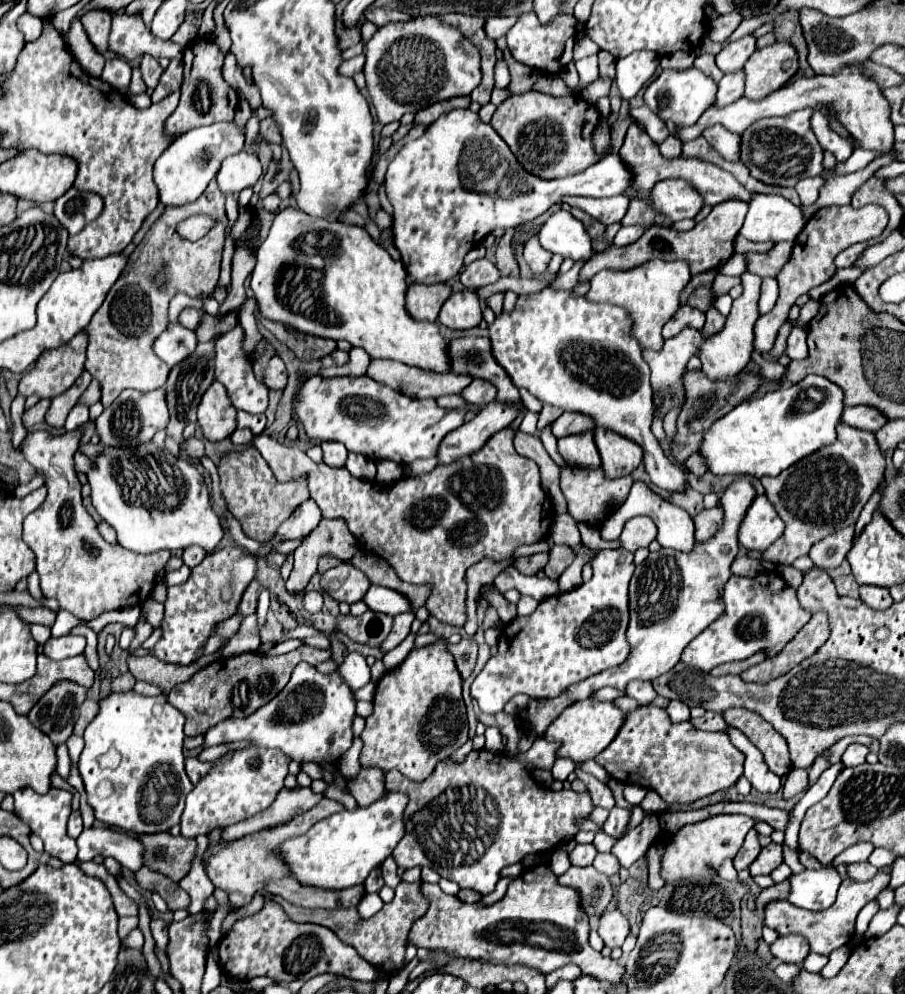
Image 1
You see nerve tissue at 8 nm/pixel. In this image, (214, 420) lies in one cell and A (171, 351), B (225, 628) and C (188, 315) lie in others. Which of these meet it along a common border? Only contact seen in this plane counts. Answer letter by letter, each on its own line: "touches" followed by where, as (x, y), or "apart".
A: apart
B: apart
C: apart

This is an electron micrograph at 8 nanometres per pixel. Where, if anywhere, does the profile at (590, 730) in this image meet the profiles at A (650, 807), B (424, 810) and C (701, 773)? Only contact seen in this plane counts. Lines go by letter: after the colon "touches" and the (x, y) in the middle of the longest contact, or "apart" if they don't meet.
A: apart
B: touches (554, 742)
C: touches (613, 738)

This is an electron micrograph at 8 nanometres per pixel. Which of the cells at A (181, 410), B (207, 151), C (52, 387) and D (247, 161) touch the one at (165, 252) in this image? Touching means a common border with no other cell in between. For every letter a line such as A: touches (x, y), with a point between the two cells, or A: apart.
A: touches (167, 377)
B: touches (194, 199)
C: touches (86, 349)
D: touches (219, 186)

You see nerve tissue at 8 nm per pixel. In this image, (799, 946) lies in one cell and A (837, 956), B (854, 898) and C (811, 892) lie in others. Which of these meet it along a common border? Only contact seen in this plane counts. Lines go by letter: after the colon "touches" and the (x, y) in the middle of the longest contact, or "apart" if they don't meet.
A: apart
B: touches (798, 934)
C: apart

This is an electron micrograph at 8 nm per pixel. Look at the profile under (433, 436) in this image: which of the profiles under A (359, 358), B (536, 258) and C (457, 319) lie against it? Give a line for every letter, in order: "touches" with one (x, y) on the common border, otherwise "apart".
A: touches (341, 376)
B: apart
C: apart

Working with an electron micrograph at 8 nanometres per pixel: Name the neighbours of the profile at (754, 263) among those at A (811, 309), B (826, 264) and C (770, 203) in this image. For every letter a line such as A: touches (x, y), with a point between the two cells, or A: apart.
A: apart
B: touches (787, 260)
C: touches (783, 240)

